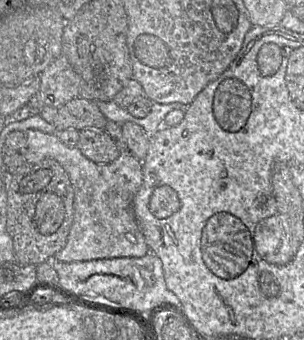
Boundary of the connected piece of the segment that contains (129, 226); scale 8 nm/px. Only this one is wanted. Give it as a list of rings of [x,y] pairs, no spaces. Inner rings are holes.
[[[36,129],[25,131],[27,139],[26,161],[35,164],[45,158],[55,159],[67,172],[74,190],[74,217],[67,243],[55,254],[61,262],[82,262],[97,259],[142,257],[150,250],[135,218],[133,200],[143,182],[142,161],[127,150],[122,150],[117,159],[106,165],[98,165],[86,158],[76,147],[66,146],[58,134],[47,134]]]

